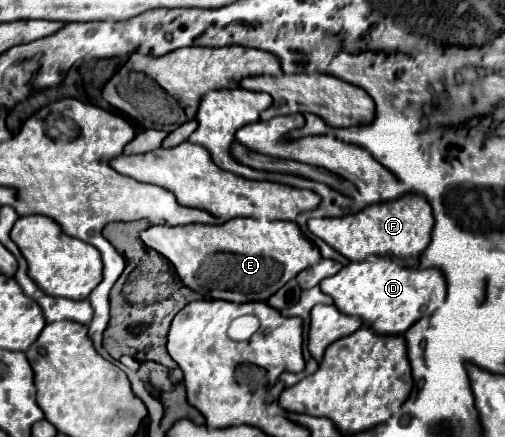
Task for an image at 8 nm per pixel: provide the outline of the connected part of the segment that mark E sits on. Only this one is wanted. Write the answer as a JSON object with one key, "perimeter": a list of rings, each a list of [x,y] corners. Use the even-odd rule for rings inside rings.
{"perimeter":[[[233,218],[223,224],[185,224],[185,226],[149,226],[139,234],[141,242],[147,248],[163,254],[175,268],[177,276],[191,290],[207,296],[229,302],[265,302],[301,270],[317,264],[321,252],[303,236],[295,222],[261,222],[255,218]]]}

